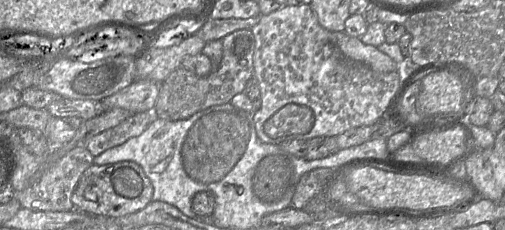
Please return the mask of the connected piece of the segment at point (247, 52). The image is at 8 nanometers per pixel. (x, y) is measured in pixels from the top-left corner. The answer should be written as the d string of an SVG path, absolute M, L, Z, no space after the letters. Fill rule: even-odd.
M240 29L226 35L221 41L223 50L221 63L208 76L197 76L180 66L160 84L154 105L157 118L170 121L188 119L208 107L228 103L236 94L244 91L247 82L254 75L255 40L253 33L249 29Z

